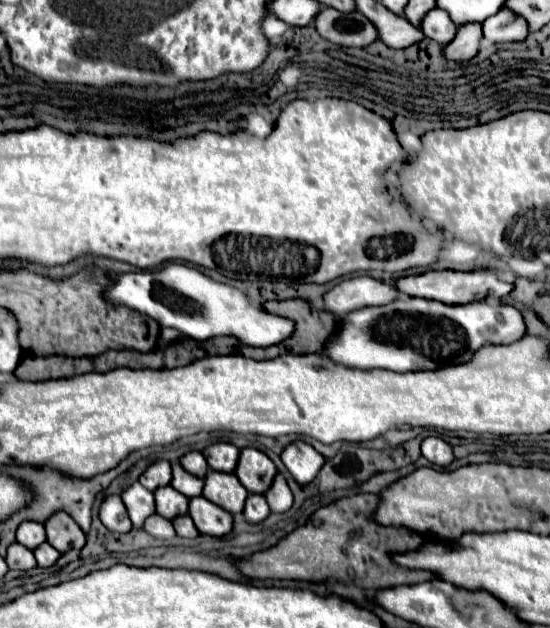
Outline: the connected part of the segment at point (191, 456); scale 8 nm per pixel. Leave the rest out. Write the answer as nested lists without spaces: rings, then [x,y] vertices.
[[[188,452],[188,454],[184,454],[184,456],[180,458],[180,464],[182,464],[188,472],[192,472],[194,476],[202,476],[202,478],[204,478],[206,472],[208,472],[208,464],[206,464],[202,452]]]

